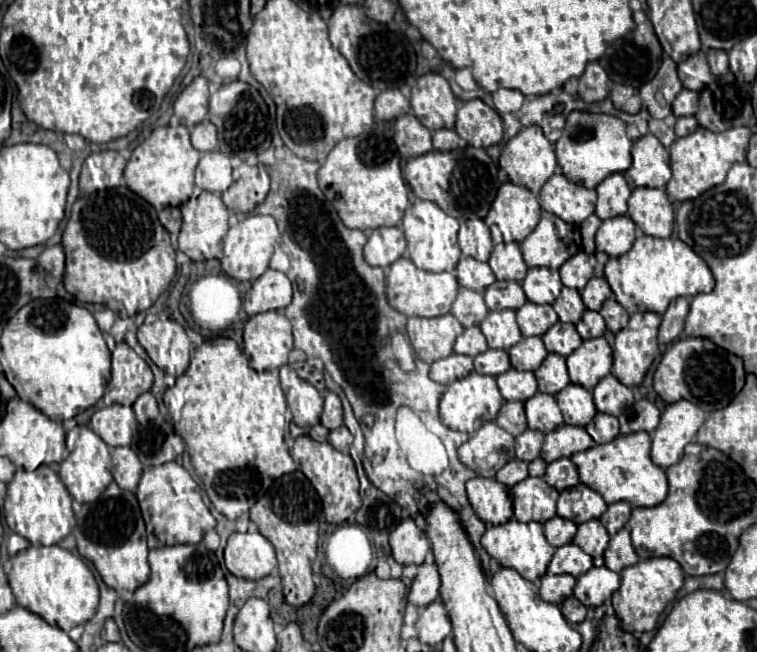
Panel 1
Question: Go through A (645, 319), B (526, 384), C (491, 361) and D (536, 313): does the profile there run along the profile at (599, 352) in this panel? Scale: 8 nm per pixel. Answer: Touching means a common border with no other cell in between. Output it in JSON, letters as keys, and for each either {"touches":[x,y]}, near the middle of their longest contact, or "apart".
{"A":{"touches":[612,356]},"B":"apart","C":"apart","D":"apart"}

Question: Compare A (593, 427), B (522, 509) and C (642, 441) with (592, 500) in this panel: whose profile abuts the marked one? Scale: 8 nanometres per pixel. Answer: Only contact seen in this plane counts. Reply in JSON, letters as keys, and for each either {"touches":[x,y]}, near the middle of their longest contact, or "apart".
{"A":"apart","B":{"touches":[556,503]},"C":{"touches":[595,492]}}

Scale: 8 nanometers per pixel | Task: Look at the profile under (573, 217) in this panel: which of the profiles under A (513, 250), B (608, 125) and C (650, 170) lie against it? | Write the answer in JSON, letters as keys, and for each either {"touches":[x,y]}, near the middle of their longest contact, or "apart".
{"A":"apart","B":{"touches":[574,182]},"C":"apart"}

